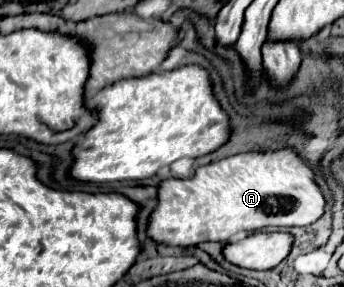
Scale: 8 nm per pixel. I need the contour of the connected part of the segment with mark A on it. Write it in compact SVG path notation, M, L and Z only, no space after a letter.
M294 149L240 153L198 167L190 179L164 179L158 185L158 205L150 213L146 235L166 247L188 247L204 241L228 243L238 231L264 227L310 225L324 213L326 199L314 183L314 173Z

